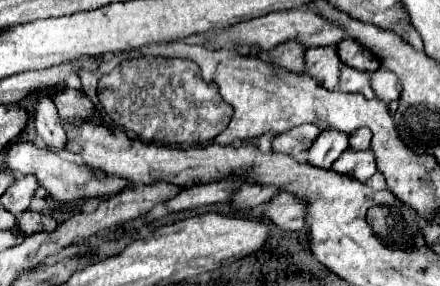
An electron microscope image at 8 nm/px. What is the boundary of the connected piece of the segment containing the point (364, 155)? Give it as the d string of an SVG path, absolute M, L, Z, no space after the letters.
M346 150L346 154L342 154L342 158L338 158L338 162L334 162L332 166L334 172L340 174L348 174L360 182L366 182L374 172L376 172L376 164L374 164L374 150Z

